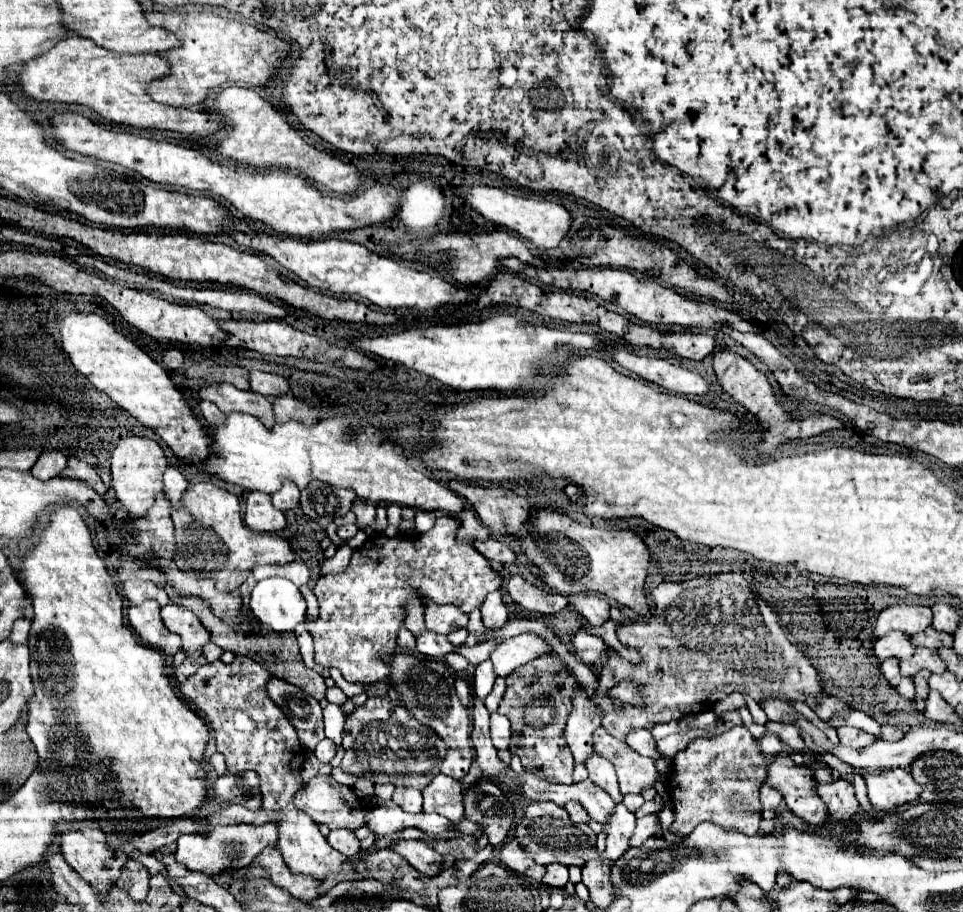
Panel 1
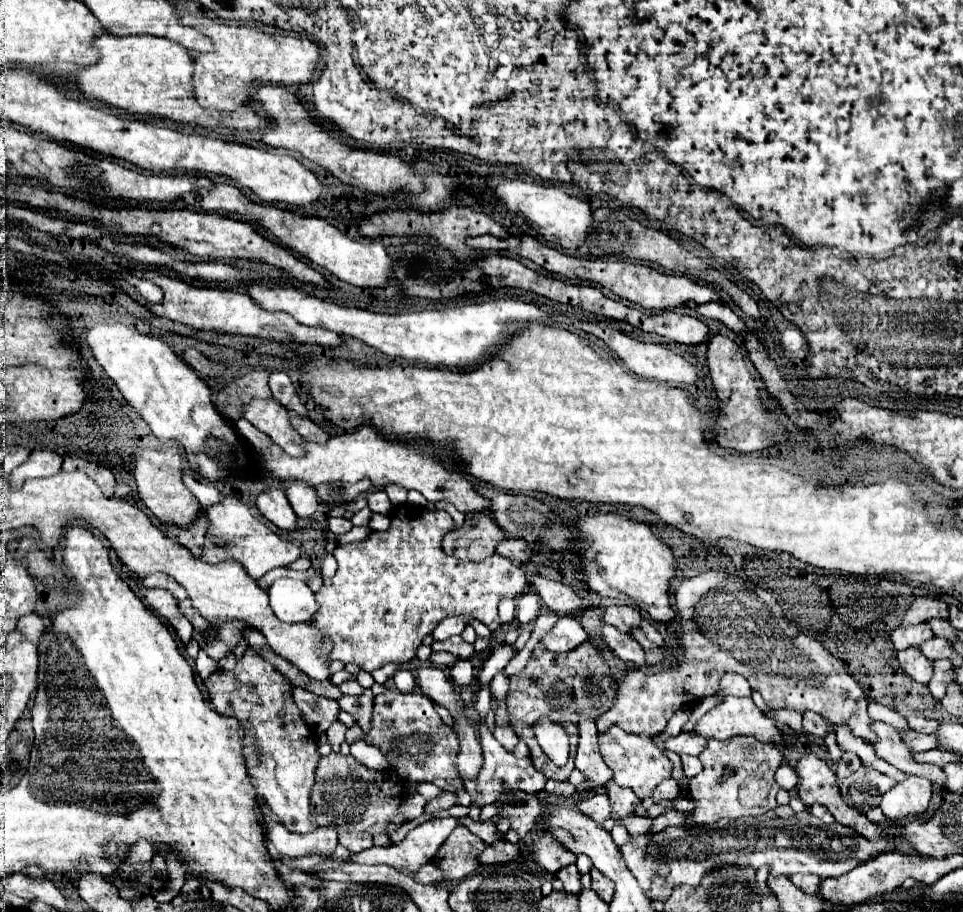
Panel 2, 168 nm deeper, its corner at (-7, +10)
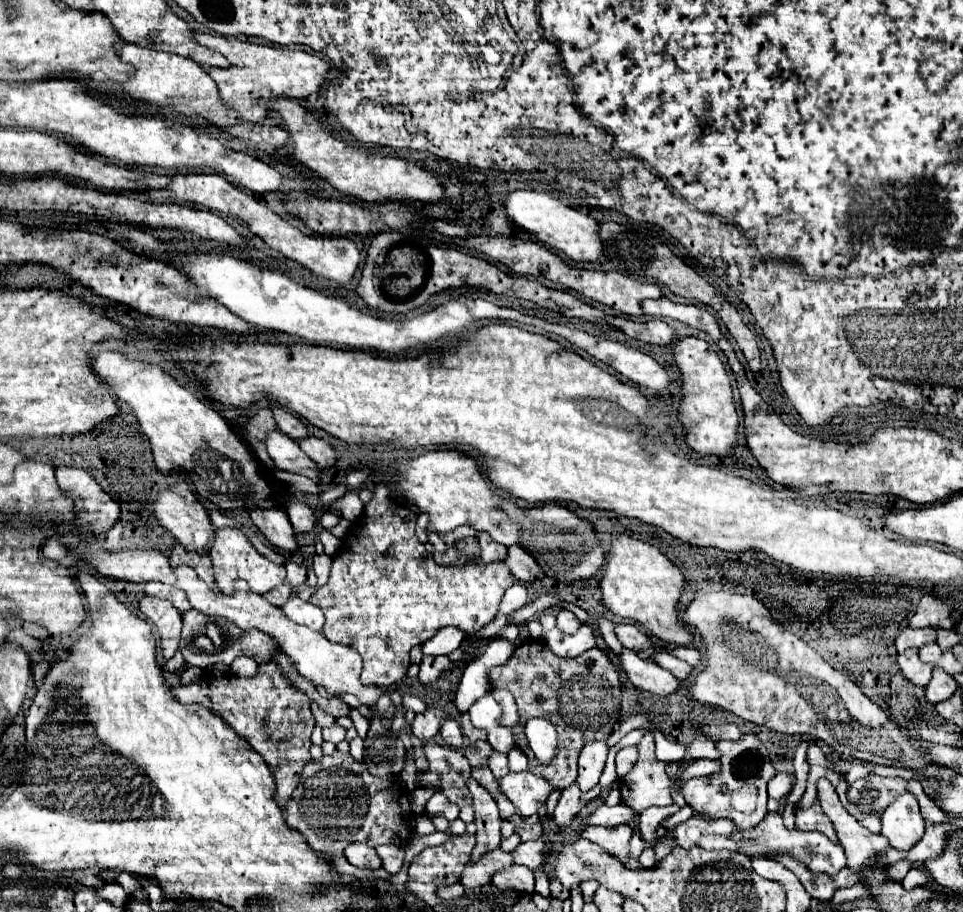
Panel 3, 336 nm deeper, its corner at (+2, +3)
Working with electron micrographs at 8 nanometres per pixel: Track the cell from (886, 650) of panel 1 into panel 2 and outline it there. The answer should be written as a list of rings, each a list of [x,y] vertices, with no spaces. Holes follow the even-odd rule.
[[[916,624],[916,626],[900,626],[892,632],[892,642],[896,650],[906,650],[910,646],[920,646],[926,640],[934,638],[930,624]]]

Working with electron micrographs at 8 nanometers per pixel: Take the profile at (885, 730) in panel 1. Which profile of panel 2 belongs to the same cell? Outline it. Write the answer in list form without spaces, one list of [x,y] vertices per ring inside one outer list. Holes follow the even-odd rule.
[[[909,716],[906,720],[910,728],[918,733],[934,734],[939,728],[939,723],[937,721],[920,716]]]

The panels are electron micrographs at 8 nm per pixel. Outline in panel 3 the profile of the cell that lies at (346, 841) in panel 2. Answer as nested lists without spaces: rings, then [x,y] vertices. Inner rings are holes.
[[[351,843],[345,849],[345,857],[351,865],[355,865],[359,869],[379,869],[381,867],[381,859],[377,857],[375,849],[371,849],[363,843]]]

